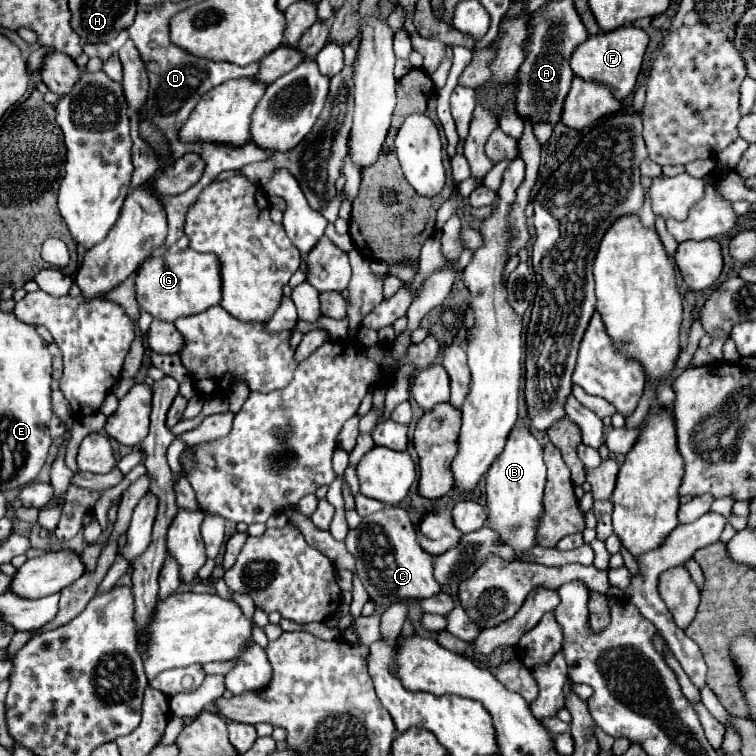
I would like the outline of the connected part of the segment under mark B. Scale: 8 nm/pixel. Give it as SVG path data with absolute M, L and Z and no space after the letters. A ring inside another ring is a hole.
M520 416L510 432L502 454L486 472L488 494L488 526L494 528L502 542L524 552L536 546L536 526L542 516L542 492L546 482L546 466L542 462L542 446L532 436L528 416Z

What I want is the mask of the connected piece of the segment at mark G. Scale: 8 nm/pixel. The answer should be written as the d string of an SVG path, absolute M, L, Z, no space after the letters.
M192 248L180 252L166 252L160 258L148 258L136 272L134 278L136 300L144 312L152 318L174 322L180 316L198 314L214 304L220 304L220 286L218 262L214 254L194 252Z

